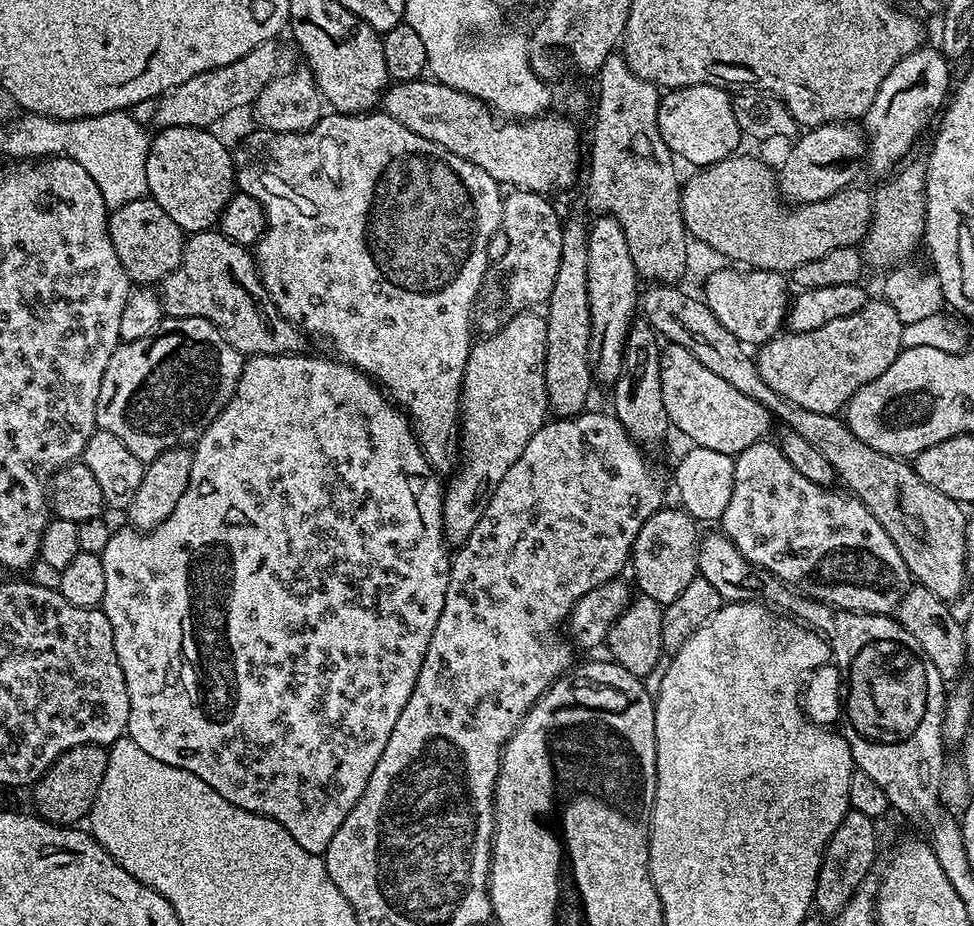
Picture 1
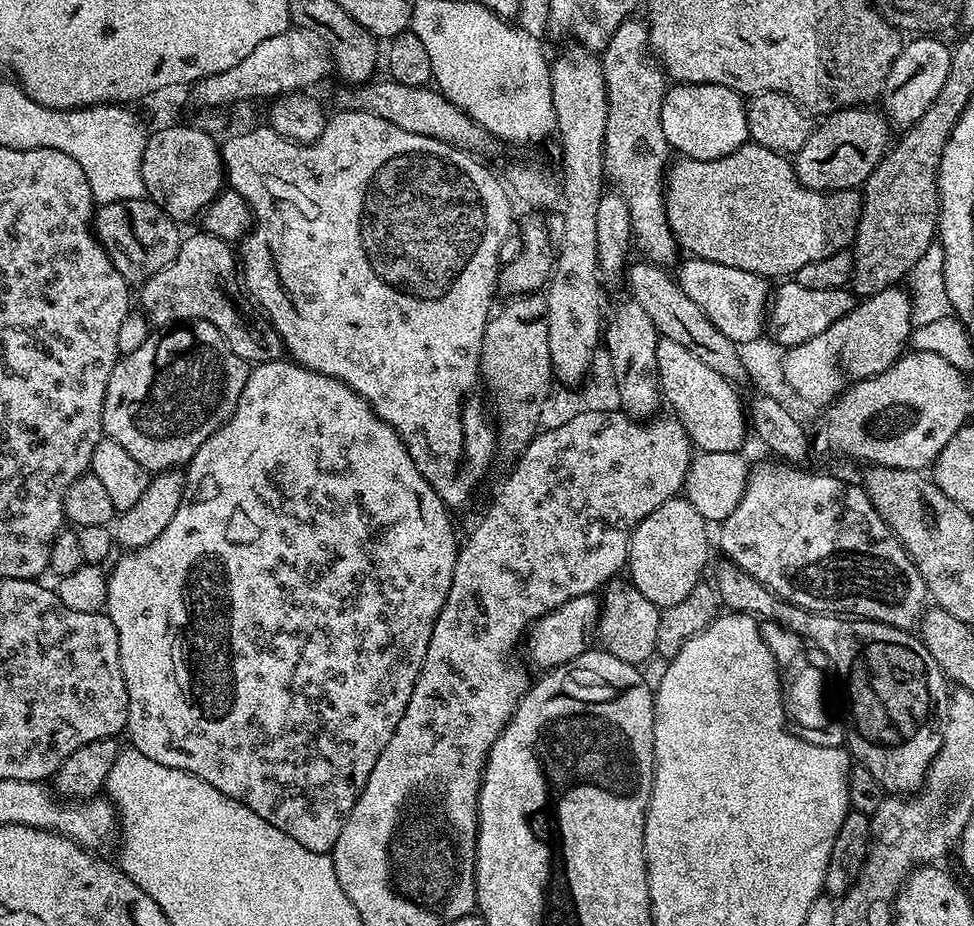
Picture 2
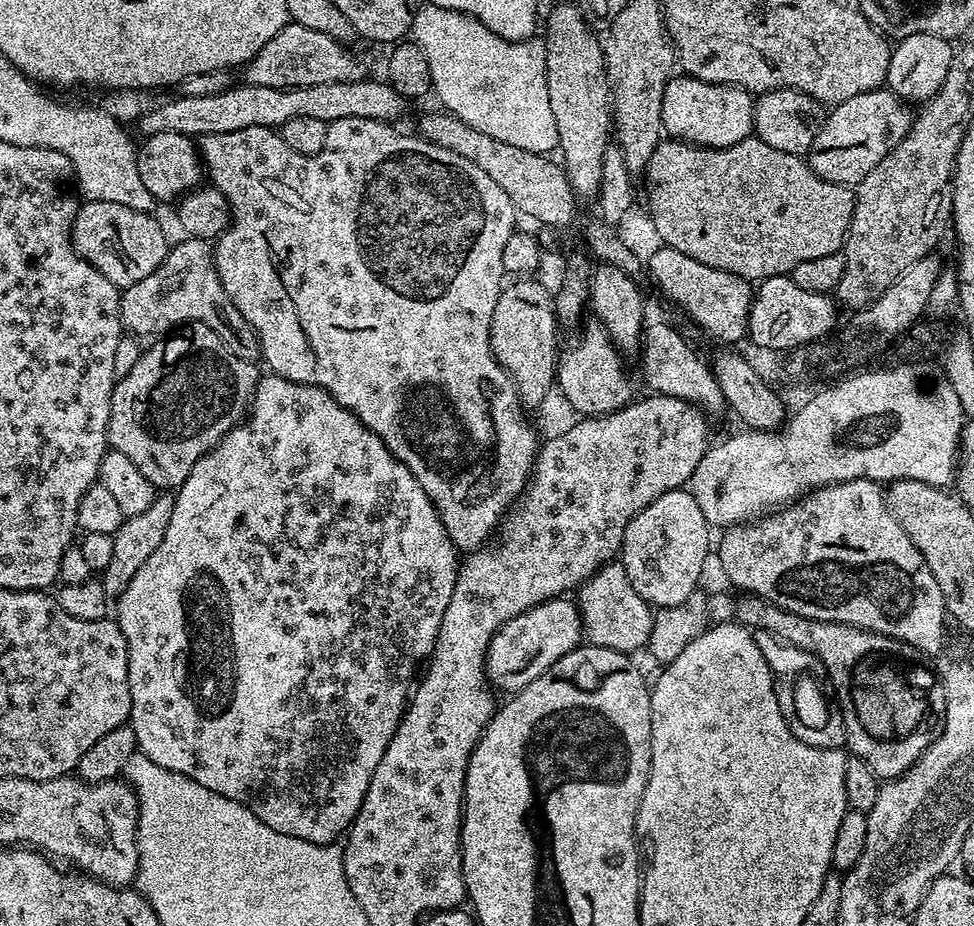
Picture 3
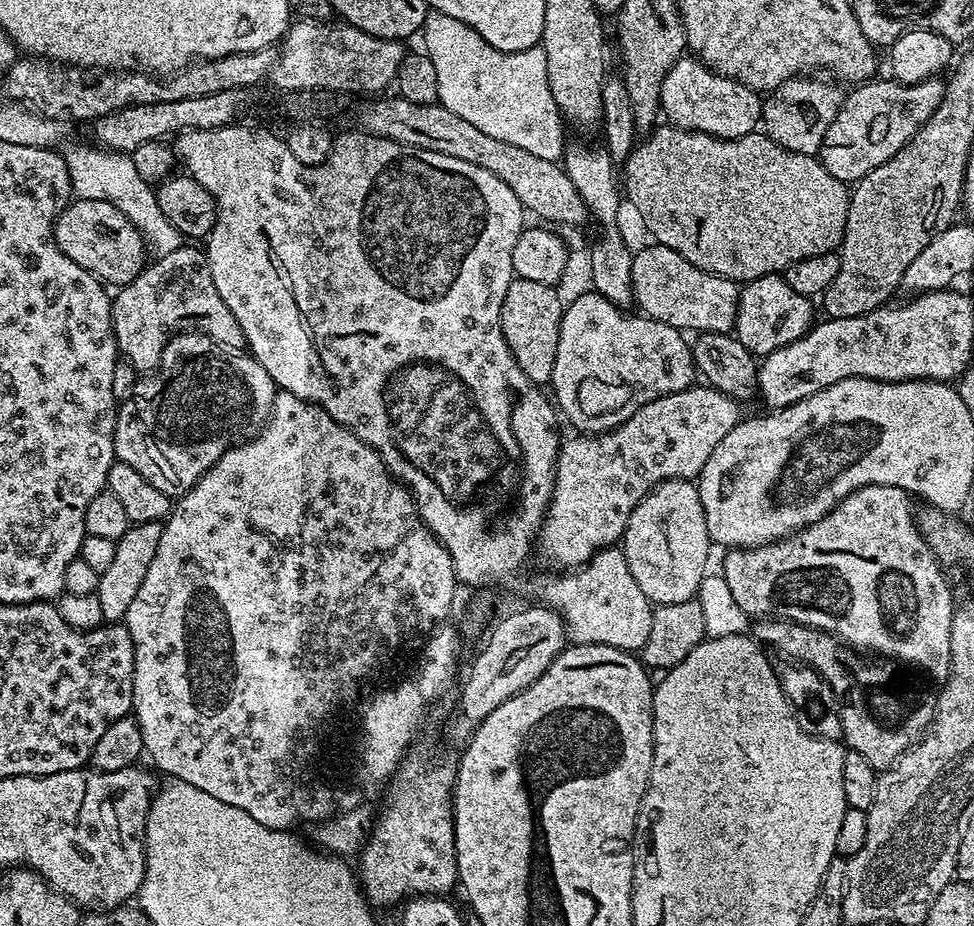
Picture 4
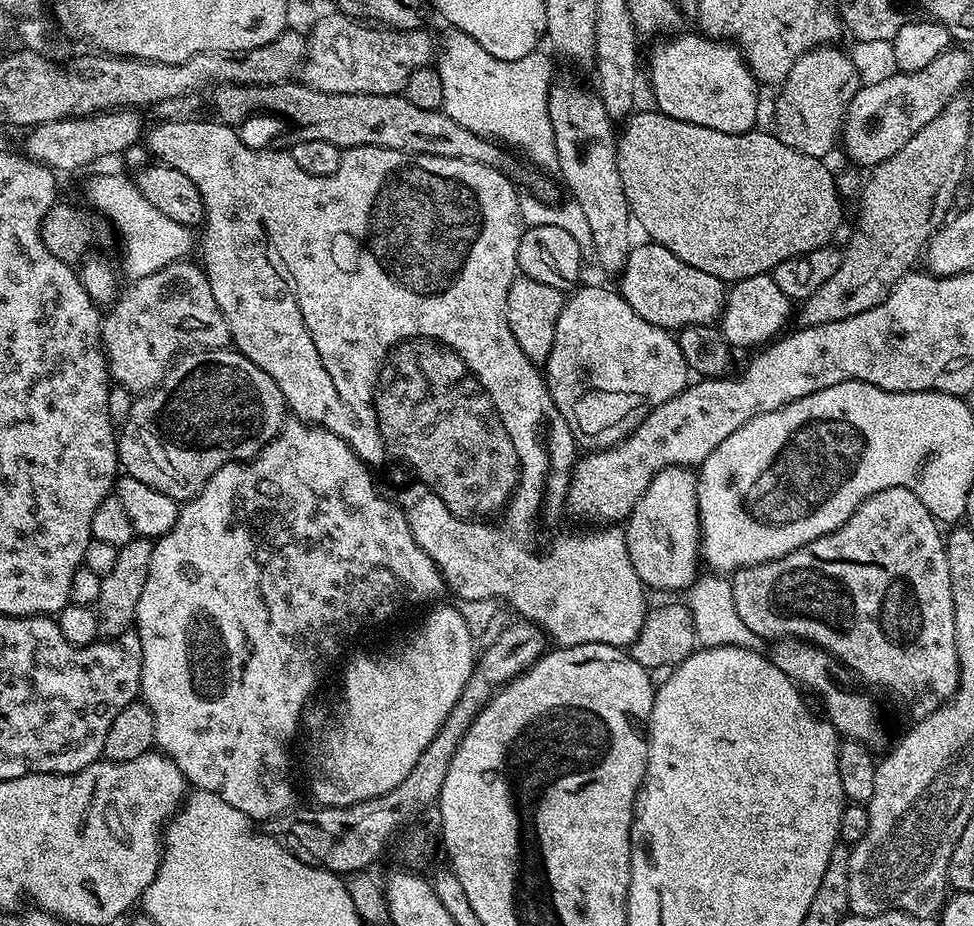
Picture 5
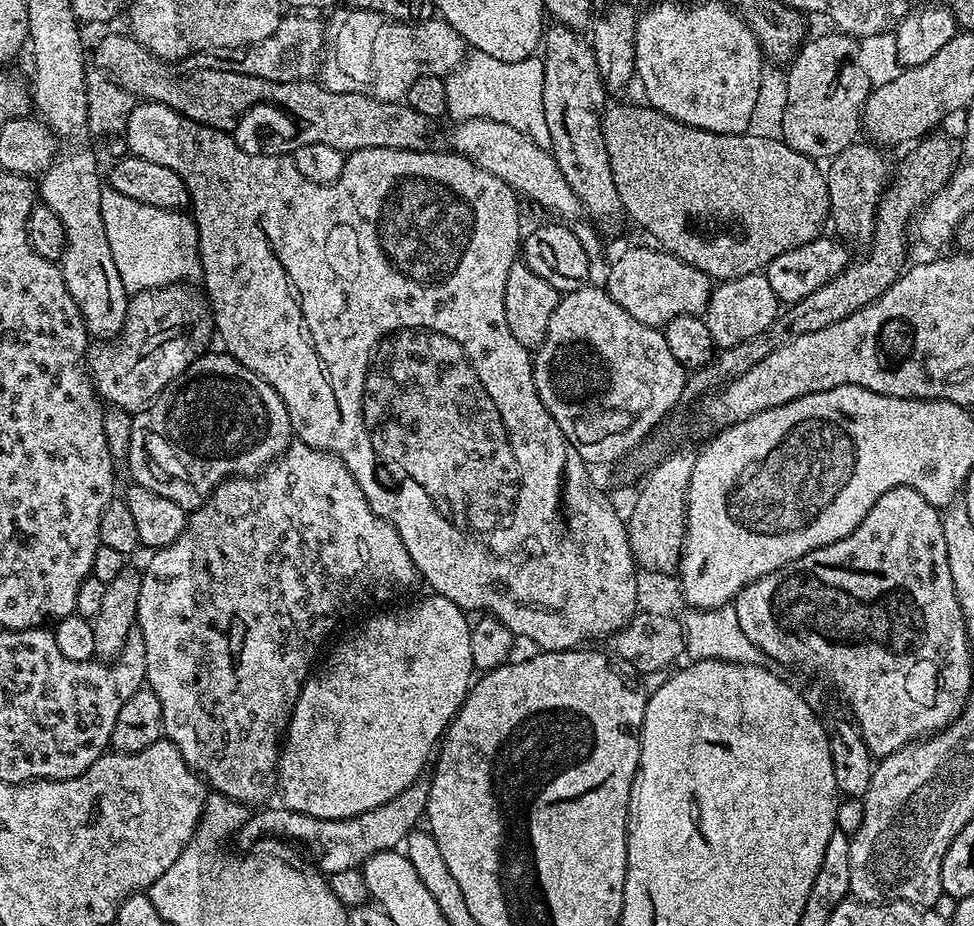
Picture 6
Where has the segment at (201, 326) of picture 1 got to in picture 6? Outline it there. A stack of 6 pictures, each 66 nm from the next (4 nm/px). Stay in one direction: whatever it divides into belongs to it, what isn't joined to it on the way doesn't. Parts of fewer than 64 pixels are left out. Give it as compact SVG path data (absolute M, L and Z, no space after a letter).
M209 350L204 355L198 357L194 362L190 362L190 366L186 366L186 370L182 374L178 374L178 378L174 378L166 386L166 390L162 390L152 399L151 404L146 408L140 409L132 418L132 429L130 430L130 450L126 467L133 477L135 483L146 486L146 490L154 490L154 494L162 494L162 498L170 498L170 502L178 502L181 510L191 510L193 508L201 508L203 504L208 502L208 495L221 484L223 480L233 478L251 478L264 471L273 460L283 456L289 444L293 443L294 433L292 423L290 422L290 414L286 410L286 406L282 402L282 398L278 398L278 394L274 390L274 386L270 386L270 382L266 382L258 374L254 374L254 370L250 370L246 366L242 366L242 362L238 362L232 356L223 350Z

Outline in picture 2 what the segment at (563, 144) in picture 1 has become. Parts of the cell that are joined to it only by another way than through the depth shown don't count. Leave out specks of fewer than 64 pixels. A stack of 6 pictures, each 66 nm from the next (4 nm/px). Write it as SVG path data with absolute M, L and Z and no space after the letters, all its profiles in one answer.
M383 79L355 86L340 86L336 92L335 107L341 112L374 114L378 118L386 118L386 122L394 122L394 126L402 130L410 130L410 134L429 136L450 144L453 148L471 150L476 154L480 154L490 142L489 132L479 128L461 108L450 102L435 87L402 86L402 82Z

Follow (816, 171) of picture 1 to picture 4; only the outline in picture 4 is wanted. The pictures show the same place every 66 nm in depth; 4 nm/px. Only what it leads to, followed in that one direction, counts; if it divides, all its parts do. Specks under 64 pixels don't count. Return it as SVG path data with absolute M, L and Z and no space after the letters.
M873 78L867 82L857 83L853 87L856 89L845 95L843 106L838 110L834 122L830 122L830 130L826 130L826 138L820 147L818 159L826 166L826 170L830 170L830 174L834 174L834 178L855 182L870 174L870 170L882 166L882 162L894 158L894 154L898 154L898 150L902 150L902 146L906 146L912 135L927 122L930 114L938 110L938 102L942 102L945 86L943 79L933 78L917 84L902 84L891 78L880 79Z

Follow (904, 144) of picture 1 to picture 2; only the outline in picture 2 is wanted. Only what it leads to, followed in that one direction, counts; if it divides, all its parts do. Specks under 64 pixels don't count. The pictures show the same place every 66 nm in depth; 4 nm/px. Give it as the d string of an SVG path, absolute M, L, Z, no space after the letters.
M924 34L919 38L903 45L894 62L890 66L890 74L884 83L882 101L884 108L882 112L893 125L901 124L901 129L907 130L930 110L930 102L938 98L938 90L942 90L946 83L946 74L950 74L950 58L952 57L952 48L944 45L940 38L933 38L931 35Z

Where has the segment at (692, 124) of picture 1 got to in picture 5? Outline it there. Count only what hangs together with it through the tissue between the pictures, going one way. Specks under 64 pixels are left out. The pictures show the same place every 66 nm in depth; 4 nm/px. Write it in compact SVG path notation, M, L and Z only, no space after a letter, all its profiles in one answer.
M696 30L688 31L661 39L652 52L655 107L675 120L710 126L710 130L722 130L726 134L753 131L760 112L760 100L756 97L758 81L748 69L744 53L735 43Z

